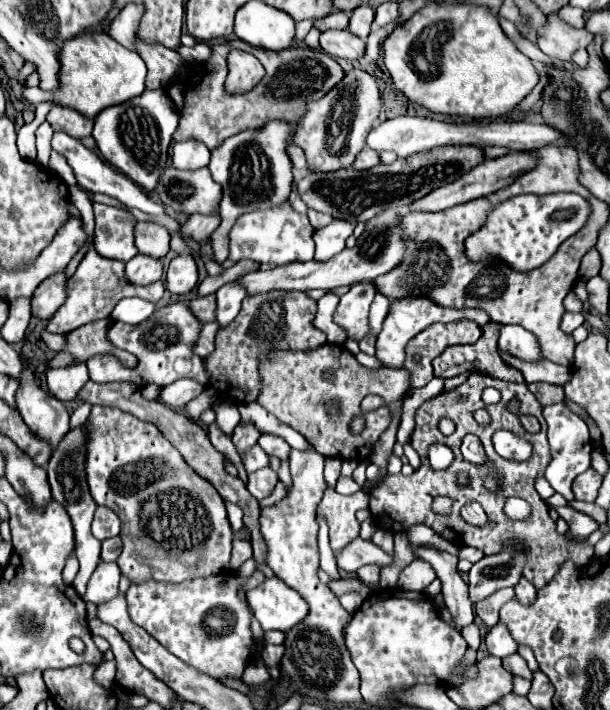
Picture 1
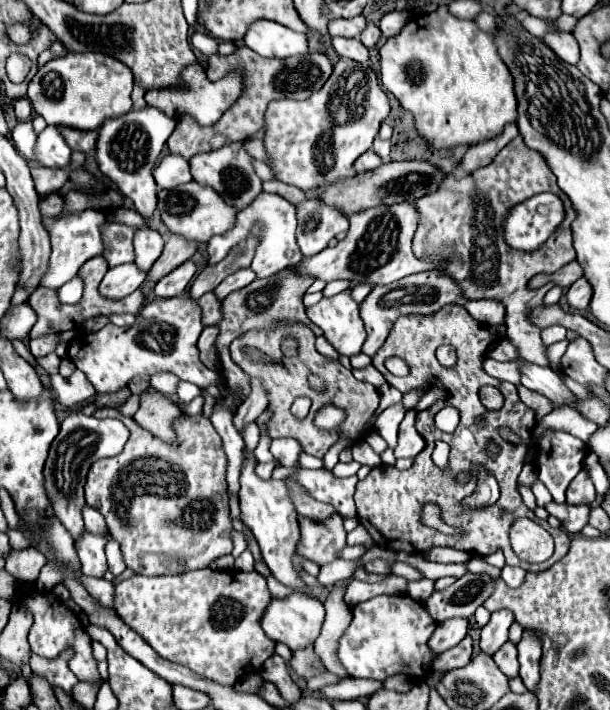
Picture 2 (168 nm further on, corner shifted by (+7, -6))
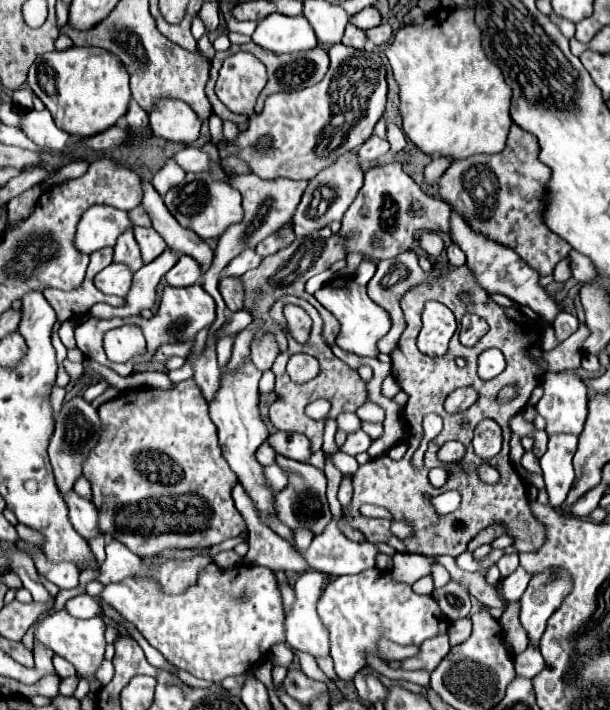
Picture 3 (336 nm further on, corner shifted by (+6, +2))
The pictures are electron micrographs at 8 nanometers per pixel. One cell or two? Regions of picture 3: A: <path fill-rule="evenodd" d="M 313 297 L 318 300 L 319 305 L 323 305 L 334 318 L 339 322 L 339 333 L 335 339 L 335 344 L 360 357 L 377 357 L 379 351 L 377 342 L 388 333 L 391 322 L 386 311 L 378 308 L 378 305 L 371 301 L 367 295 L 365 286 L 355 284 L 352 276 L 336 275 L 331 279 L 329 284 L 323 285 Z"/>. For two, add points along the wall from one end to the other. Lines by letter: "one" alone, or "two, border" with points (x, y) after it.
A: one

